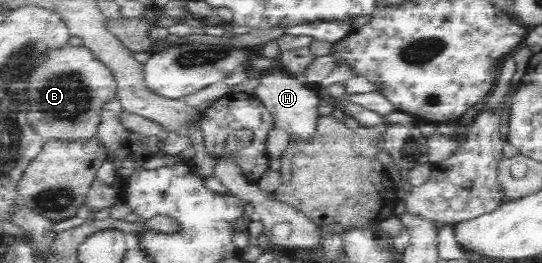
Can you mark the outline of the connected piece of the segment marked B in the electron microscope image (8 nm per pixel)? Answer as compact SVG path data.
M68 46L54 52L29 76L30 124L46 140L84 140L96 136L104 103L117 94L114 75L84 46Z

